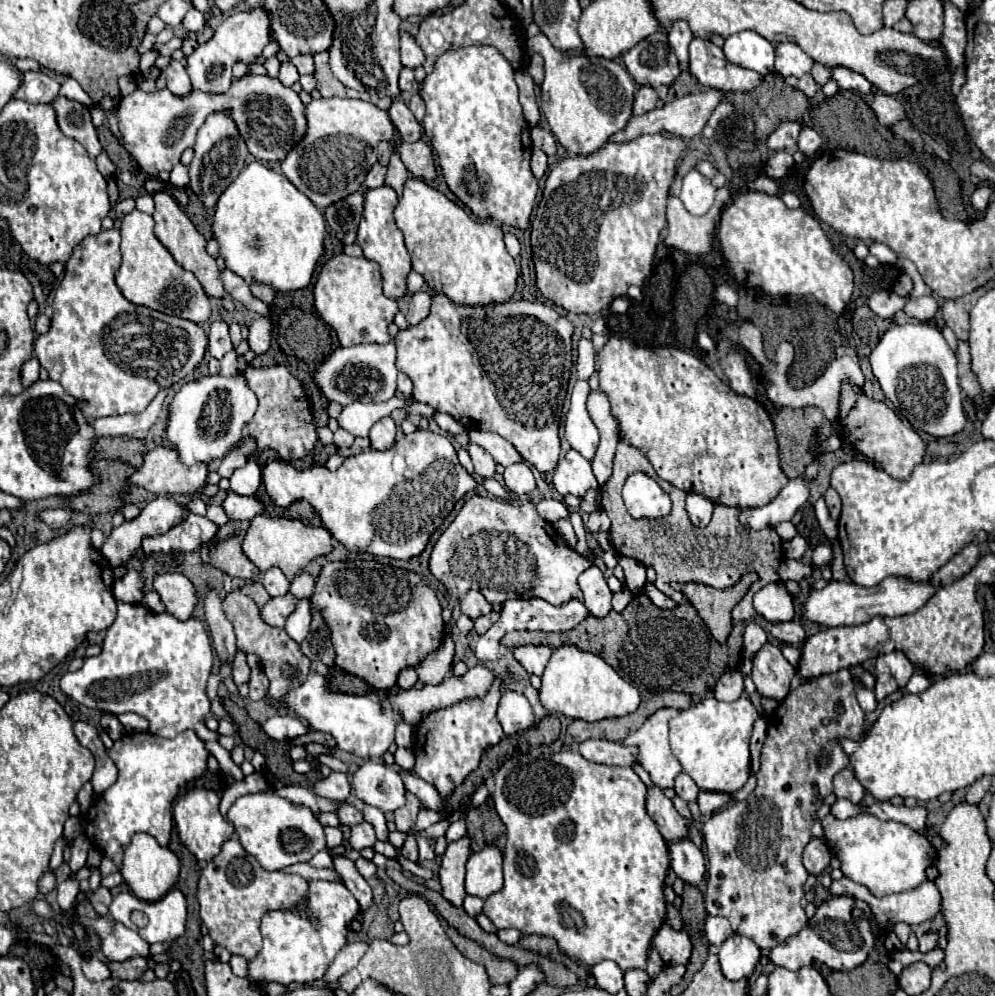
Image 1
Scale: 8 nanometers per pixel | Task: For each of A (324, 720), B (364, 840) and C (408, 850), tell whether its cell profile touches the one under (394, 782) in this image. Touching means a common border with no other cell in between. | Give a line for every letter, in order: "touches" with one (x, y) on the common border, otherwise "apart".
A: touches (374, 760)
B: apart
C: apart

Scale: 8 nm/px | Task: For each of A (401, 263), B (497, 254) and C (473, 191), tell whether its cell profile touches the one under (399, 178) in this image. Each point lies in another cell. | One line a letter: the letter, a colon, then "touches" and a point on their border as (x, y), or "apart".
A: touches (392, 188)
B: touches (403, 186)
C: apart

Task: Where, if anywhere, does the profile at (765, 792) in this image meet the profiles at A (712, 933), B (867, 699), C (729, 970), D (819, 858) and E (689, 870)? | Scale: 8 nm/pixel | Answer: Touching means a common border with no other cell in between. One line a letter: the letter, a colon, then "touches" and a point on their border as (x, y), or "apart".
A: touches (726, 918)
B: touches (856, 697)
C: touches (748, 938)
D: touches (802, 859)
E: touches (705, 862)

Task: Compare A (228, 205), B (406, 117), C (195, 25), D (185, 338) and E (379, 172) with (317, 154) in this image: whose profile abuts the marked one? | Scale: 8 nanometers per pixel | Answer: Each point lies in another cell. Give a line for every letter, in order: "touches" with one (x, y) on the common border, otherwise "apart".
A: touches (301, 192)
B: touches (391, 120)
C: apart
D: apart
E: touches (366, 174)

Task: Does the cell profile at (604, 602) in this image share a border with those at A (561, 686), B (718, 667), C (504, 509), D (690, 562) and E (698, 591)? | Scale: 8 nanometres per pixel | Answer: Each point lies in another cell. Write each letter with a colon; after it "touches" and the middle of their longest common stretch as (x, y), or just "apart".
A: apart
B: touches (599, 616)
C: touches (578, 577)
D: apart
E: apart

